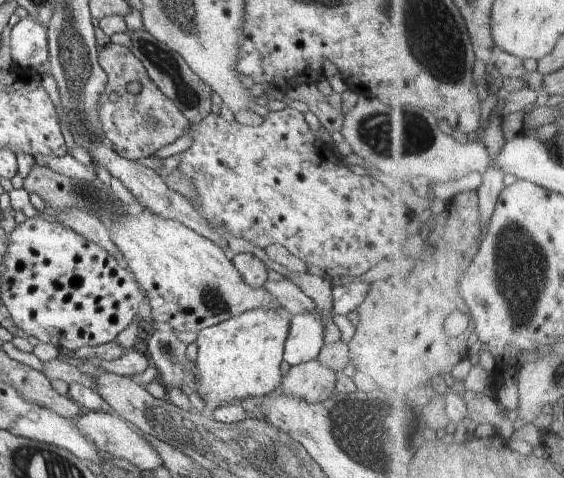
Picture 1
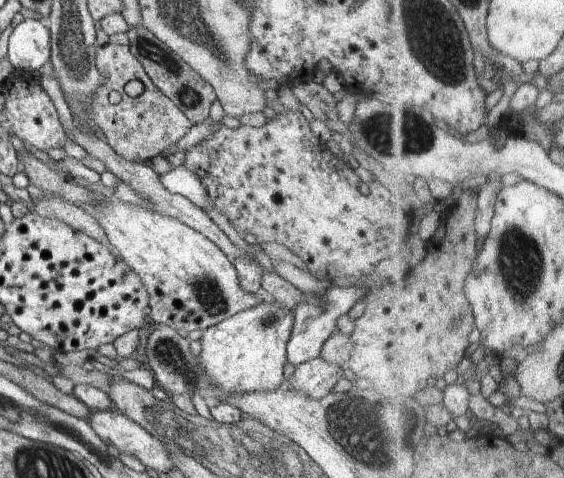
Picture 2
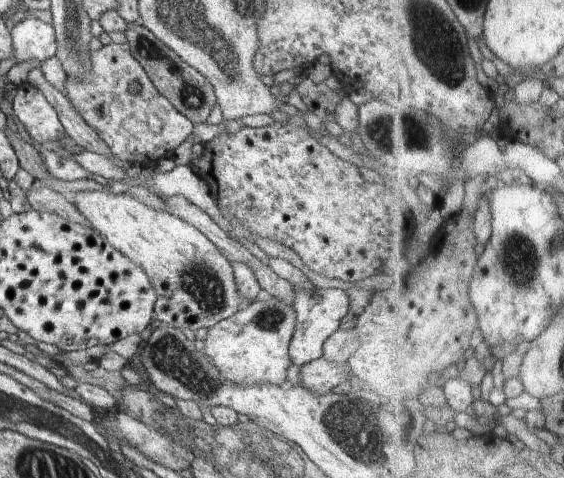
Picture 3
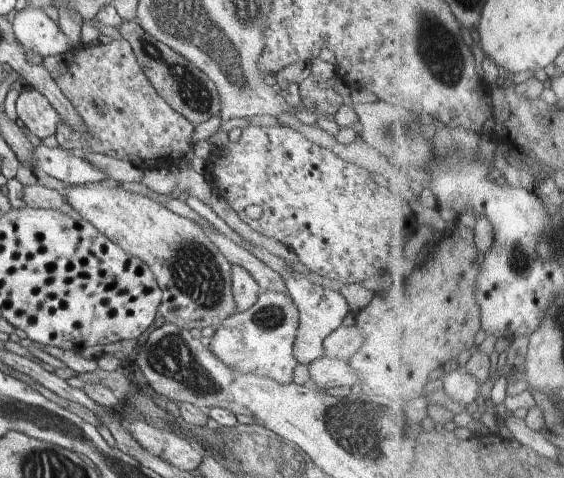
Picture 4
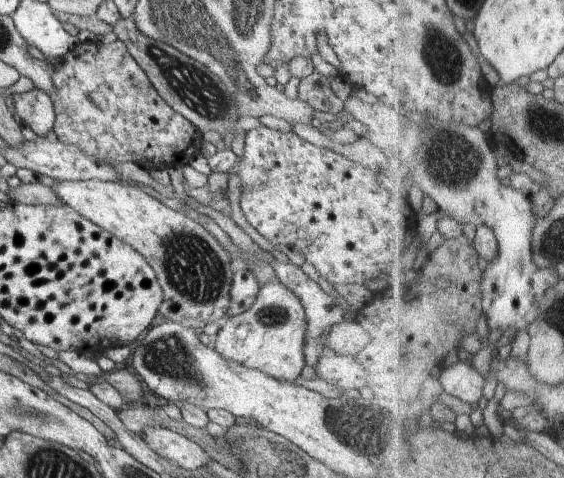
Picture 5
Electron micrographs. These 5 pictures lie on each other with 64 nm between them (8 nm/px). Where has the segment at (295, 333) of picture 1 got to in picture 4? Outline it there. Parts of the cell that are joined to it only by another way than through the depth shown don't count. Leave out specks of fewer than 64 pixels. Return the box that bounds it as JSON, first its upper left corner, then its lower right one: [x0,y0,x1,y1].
[282,272,349,365]

